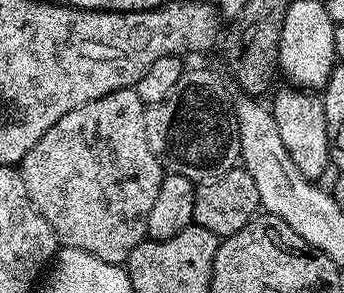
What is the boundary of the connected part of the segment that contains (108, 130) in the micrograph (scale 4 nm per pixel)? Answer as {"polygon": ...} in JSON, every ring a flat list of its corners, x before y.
{"polygon":[[122,88,113,94,105,94,93,102,85,102,85,106,77,106,77,110,69,110,69,114,65,114,65,118,61,118,61,122,57,122,53,126,49,126,49,130,45,130,45,134,37,142,37,146,33,146,33,150,29,150,29,154,25,154,18,169,23,176,23,189,27,191,31,205,43,215,45,222,49,222,49,226,53,226,60,245,88,252,93,254,93,258,97,258,99,262,109,262,118,266,126,265,129,254,133,254,135,247,147,236,149,213,153,201,157,199,157,190,161,190,161,182,165,175,163,165,160,164,149,146,149,138,145,134,145,106,134,88]]}

